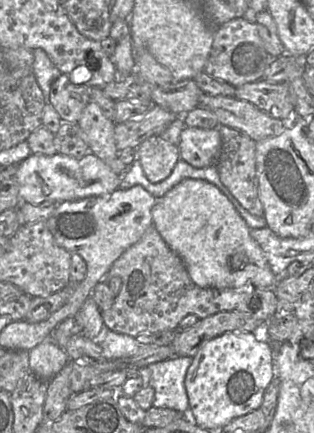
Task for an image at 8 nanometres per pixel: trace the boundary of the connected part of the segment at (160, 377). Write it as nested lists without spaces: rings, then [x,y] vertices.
[[[171,357],[139,368],[147,368],[150,372],[149,387],[155,391],[154,407],[188,413],[189,401],[184,381],[192,361],[192,357]]]

